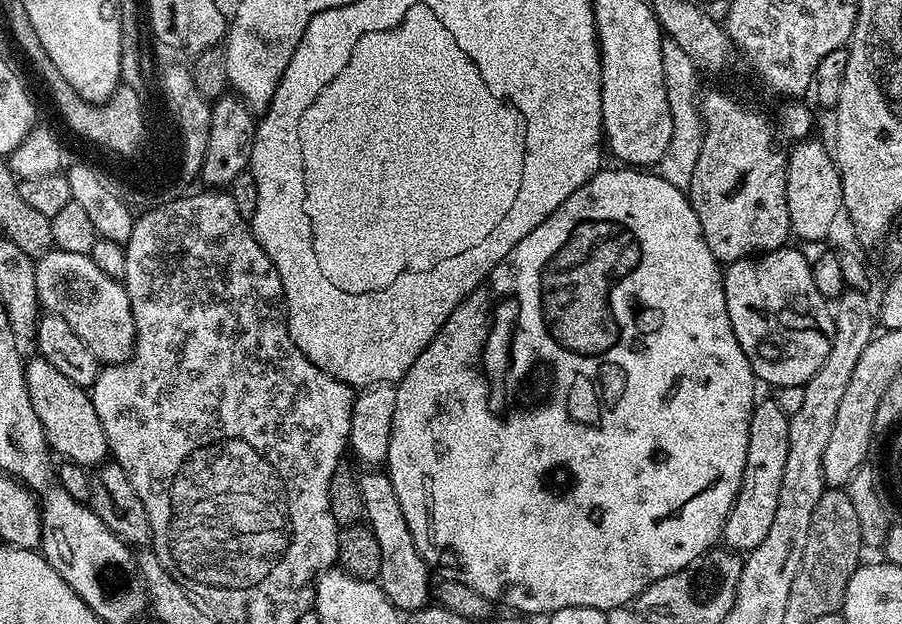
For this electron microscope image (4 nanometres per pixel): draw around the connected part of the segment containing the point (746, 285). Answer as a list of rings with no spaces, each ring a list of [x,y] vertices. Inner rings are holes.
[[[792,247],[775,248],[773,252],[765,252],[753,255],[751,258],[731,261],[722,272],[724,293],[726,294],[726,310],[730,314],[730,326],[734,326],[734,338],[738,338],[738,346],[742,346],[742,354],[746,354],[757,381],[764,383],[765,380],[768,384],[774,384],[773,386],[777,389],[805,385],[810,378],[814,378],[814,374],[818,374],[818,370],[822,370],[822,362],[826,362],[826,358],[830,354],[832,336],[836,332],[834,330],[833,309],[830,307],[829,301],[825,300],[822,294],[818,294],[818,286],[814,286],[814,274],[809,257],[804,257],[798,249]]]

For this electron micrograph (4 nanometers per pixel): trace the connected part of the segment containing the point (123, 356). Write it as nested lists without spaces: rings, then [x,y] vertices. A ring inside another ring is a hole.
[[[53,250],[39,257],[36,260],[36,289],[41,309],[66,318],[66,322],[70,322],[70,330],[86,342],[101,365],[121,364],[132,357],[136,327],[128,292],[119,279],[108,277],[94,266],[91,255]]]

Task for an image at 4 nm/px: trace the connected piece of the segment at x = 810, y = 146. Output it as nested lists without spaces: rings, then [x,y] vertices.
[[[805,138],[791,145],[788,153],[788,169],[786,170],[786,210],[790,214],[791,235],[800,240],[824,240],[832,232],[836,219],[842,216],[844,199],[842,198],[842,182],[840,172],[836,168],[833,153],[820,140]]]

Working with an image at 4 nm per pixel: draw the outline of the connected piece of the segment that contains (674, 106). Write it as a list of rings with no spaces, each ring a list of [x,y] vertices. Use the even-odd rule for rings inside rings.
[[[669,38],[663,42],[663,77],[666,80],[666,96],[670,105],[674,133],[671,135],[666,154],[655,165],[654,170],[658,176],[670,182],[675,188],[686,190],[693,178],[694,168],[704,141],[703,120],[699,109],[700,82],[698,78],[700,78],[700,71],[683,49]]]

